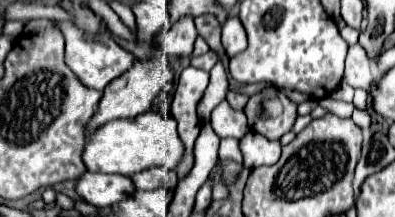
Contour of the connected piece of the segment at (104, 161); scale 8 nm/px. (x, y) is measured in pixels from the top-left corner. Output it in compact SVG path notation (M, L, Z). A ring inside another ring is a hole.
M147 111L133 119L117 119L87 137L83 161L87 171L93 173L119 173L119 175L135 175L137 171L145 171L149 167L165 167L169 171L177 169L177 163L185 155L181 137L177 133L177 121L173 117L165 117L161 111Z

